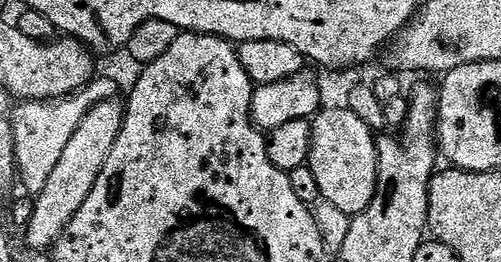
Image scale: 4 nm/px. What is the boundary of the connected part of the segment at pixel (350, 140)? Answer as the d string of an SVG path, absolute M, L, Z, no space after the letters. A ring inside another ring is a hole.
M347 106L327 108L311 121L312 145L306 167L318 181L321 197L353 217L370 206L376 193L376 136Z

